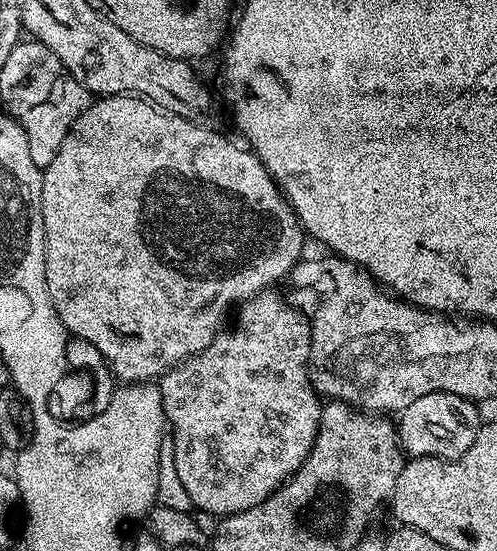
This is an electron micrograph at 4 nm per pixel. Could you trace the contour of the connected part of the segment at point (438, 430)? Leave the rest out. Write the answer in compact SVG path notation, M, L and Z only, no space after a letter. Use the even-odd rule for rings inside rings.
M437 391L428 393L428 397L420 397L412 401L400 412L396 419L398 441L407 456L415 459L432 457L433 459L458 459L468 449L472 449L472 441L476 441L476 433L480 426L478 411L471 400Z

